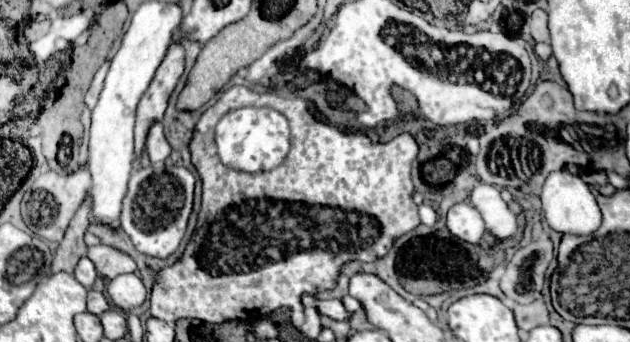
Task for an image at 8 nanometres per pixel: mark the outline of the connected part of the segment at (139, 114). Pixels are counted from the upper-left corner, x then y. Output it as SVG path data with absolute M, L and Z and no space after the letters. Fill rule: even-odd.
M172 43L168 49L168 55L158 67L148 91L144 93L136 109L136 129L134 129L134 145L138 145L134 151L136 157L144 153L150 127L164 119L168 99L182 73L184 73L184 49L182 45Z

